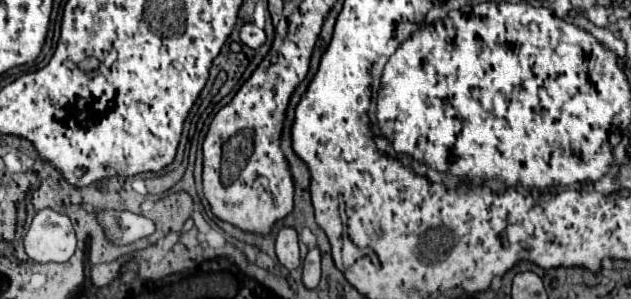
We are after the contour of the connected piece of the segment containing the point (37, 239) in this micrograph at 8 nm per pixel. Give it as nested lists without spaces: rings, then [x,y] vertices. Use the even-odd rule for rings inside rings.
[[[46,209],[39,211],[25,235],[25,253],[37,263],[65,263],[75,251],[75,231],[71,231],[69,217],[63,214],[46,214]]]

